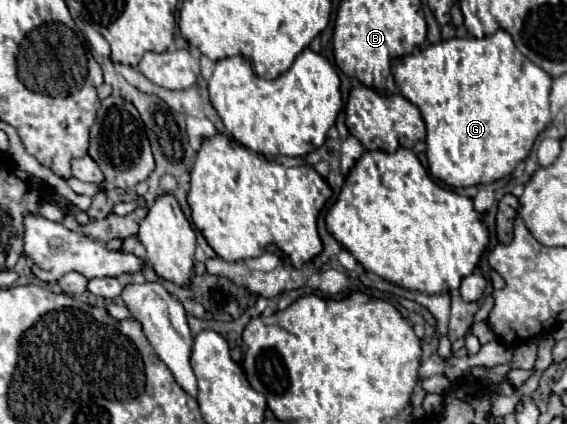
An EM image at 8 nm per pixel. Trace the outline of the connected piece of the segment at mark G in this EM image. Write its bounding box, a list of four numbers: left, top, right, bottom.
[391,30,551,188]

